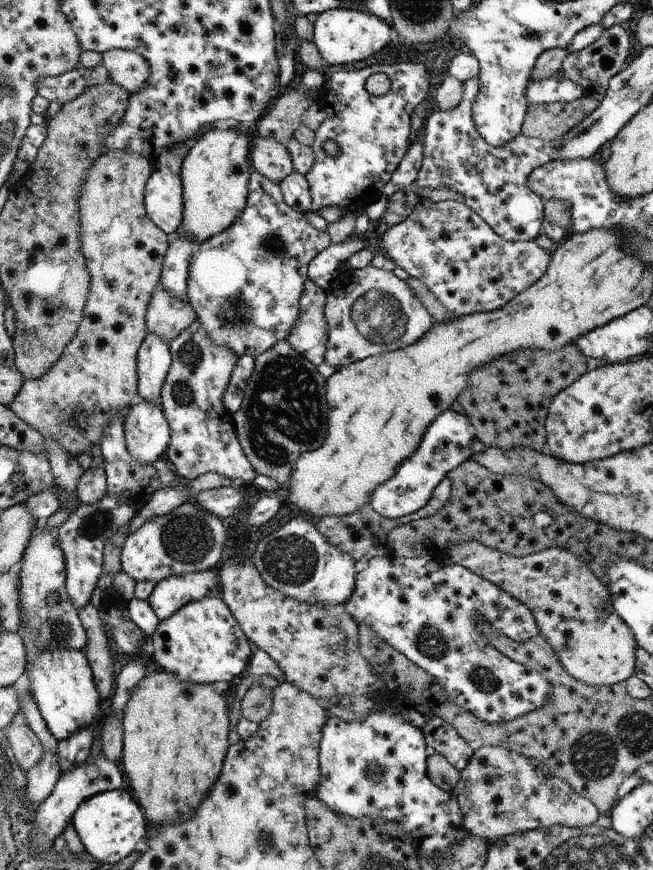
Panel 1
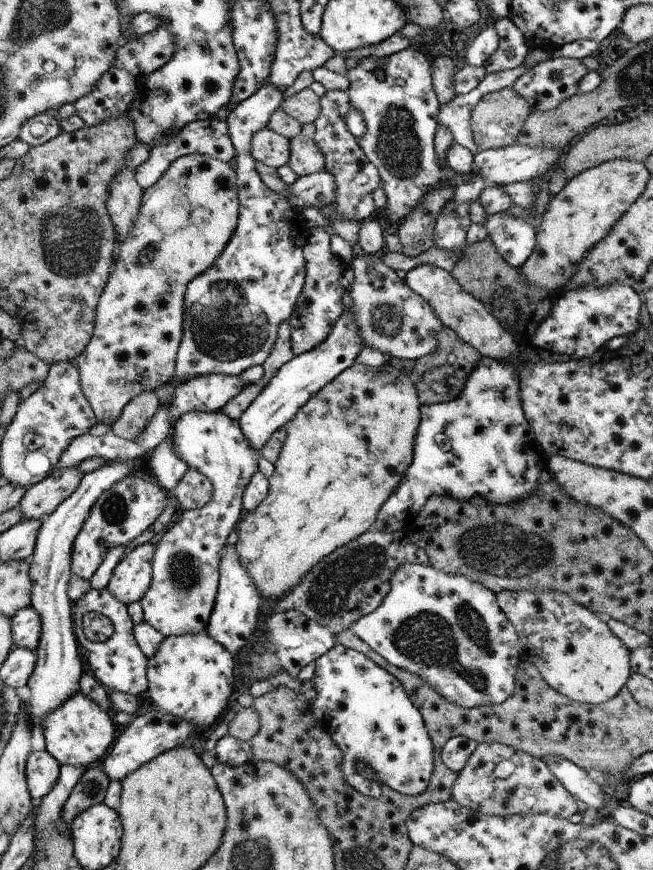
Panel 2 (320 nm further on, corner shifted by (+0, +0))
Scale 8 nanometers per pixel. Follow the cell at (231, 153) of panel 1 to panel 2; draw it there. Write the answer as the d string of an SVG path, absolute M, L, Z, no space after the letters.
M192 153L191 155L181 156L170 164L166 172L153 185L144 190L140 214L137 216L133 227L130 227L128 235L116 244L118 247L118 264L113 264L114 276L109 276L110 284L106 283L105 290L102 291L102 304L97 304L98 332L93 332L93 338L89 340L88 346L81 352L80 356L74 358L77 368L80 370L82 392L86 400L92 405L95 415L98 416L97 424L105 423L111 427L130 400L145 392L155 392L158 387L172 380L173 374L176 372L177 352L180 350L182 339L184 339L185 295L188 292L188 286L198 275L208 271L223 254L229 240L233 238L236 220L238 219L236 172L234 172L230 163L225 163L208 155Z

